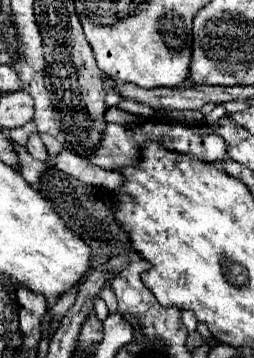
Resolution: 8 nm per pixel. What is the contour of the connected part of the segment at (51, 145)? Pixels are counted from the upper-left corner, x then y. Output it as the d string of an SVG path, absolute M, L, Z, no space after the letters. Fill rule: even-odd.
M40 134L40 138L42 138L42 142L44 142L44 146L46 146L46 150L48 150L48 154L50 156L56 156L64 146L54 138L54 136L50 136L50 134Z

